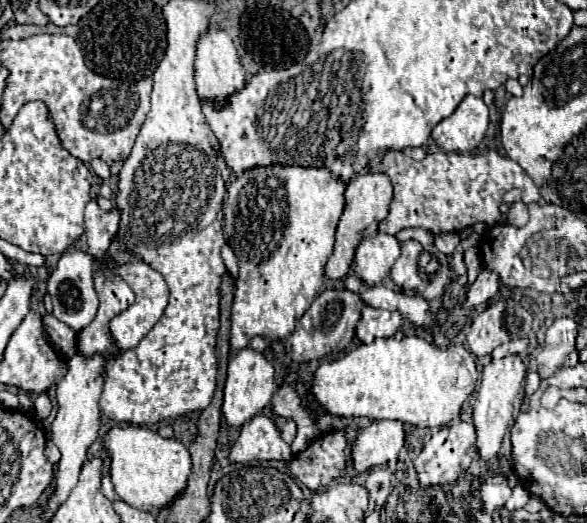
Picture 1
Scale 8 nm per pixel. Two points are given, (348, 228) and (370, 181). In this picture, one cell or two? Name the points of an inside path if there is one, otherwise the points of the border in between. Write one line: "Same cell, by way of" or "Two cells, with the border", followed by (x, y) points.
Same cell, by way of (363, 205)

